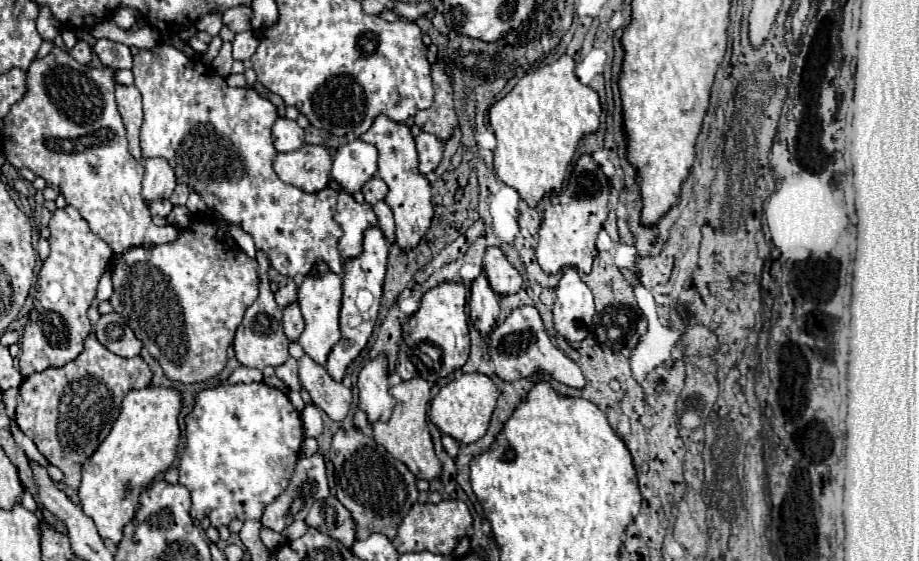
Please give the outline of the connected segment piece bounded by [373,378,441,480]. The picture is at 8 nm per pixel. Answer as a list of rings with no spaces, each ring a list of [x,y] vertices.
[[[413,378],[391,386],[389,392],[397,398],[397,406],[389,422],[373,422],[373,440],[377,440],[377,444],[381,444],[391,456],[401,460],[415,474],[415,478],[439,478],[441,462],[433,452],[433,442],[427,430],[427,404],[431,400],[429,384],[423,378]]]

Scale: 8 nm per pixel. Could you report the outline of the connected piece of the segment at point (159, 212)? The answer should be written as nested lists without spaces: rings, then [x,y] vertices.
[[[155,200],[149,202],[149,212],[153,216],[169,216],[169,212],[173,210],[173,204],[169,200]]]

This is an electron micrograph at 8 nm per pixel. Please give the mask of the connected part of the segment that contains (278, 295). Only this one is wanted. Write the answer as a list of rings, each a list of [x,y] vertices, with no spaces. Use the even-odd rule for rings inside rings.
[[[287,280],[285,286],[281,286],[277,292],[275,292],[275,302],[279,308],[285,308],[289,304],[293,304],[297,300],[297,284],[293,280]]]

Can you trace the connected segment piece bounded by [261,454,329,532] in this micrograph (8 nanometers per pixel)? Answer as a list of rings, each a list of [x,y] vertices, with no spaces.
[[[313,454],[309,458],[299,458],[295,472],[291,476],[289,488],[273,504],[269,504],[269,508],[265,508],[261,524],[263,524],[263,528],[269,528],[273,532],[283,532],[295,520],[295,516],[297,516],[297,520],[303,520],[307,516],[311,504],[315,500],[323,500],[327,496],[329,496],[329,484],[327,484],[327,476],[325,476],[323,458],[319,454]]]

